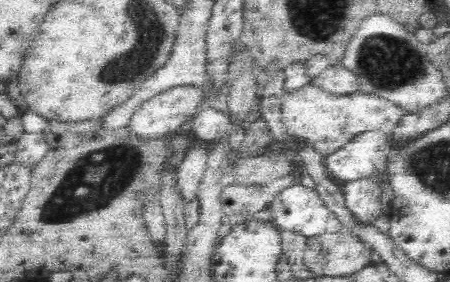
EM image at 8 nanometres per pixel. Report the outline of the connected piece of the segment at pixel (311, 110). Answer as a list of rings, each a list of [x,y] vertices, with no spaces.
[[[311,81],[301,88],[285,91],[281,97],[280,115],[286,135],[311,145],[323,157],[336,153],[357,133],[382,130],[387,134],[394,129],[405,111],[374,94],[360,92],[336,95]]]

